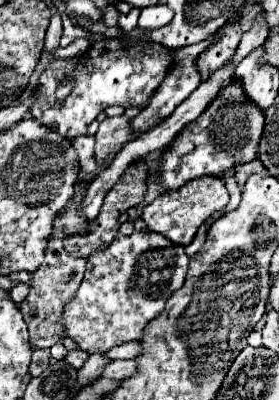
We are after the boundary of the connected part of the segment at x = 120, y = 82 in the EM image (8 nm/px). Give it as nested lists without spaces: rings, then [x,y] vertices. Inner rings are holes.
[[[153,42],[137,44],[135,48],[105,50],[99,56],[51,60],[51,64],[39,76],[39,82],[37,82],[39,92],[37,92],[35,106],[31,108],[31,114],[43,124],[51,124],[61,136],[75,138],[79,134],[85,134],[89,124],[109,104],[119,104],[123,108],[147,104],[153,92],[159,88],[165,74],[169,72],[171,62],[173,62],[173,50],[167,50],[165,46],[159,46]],[[59,74],[71,76],[75,80],[73,92],[63,102],[55,100],[55,82],[59,82]]]

